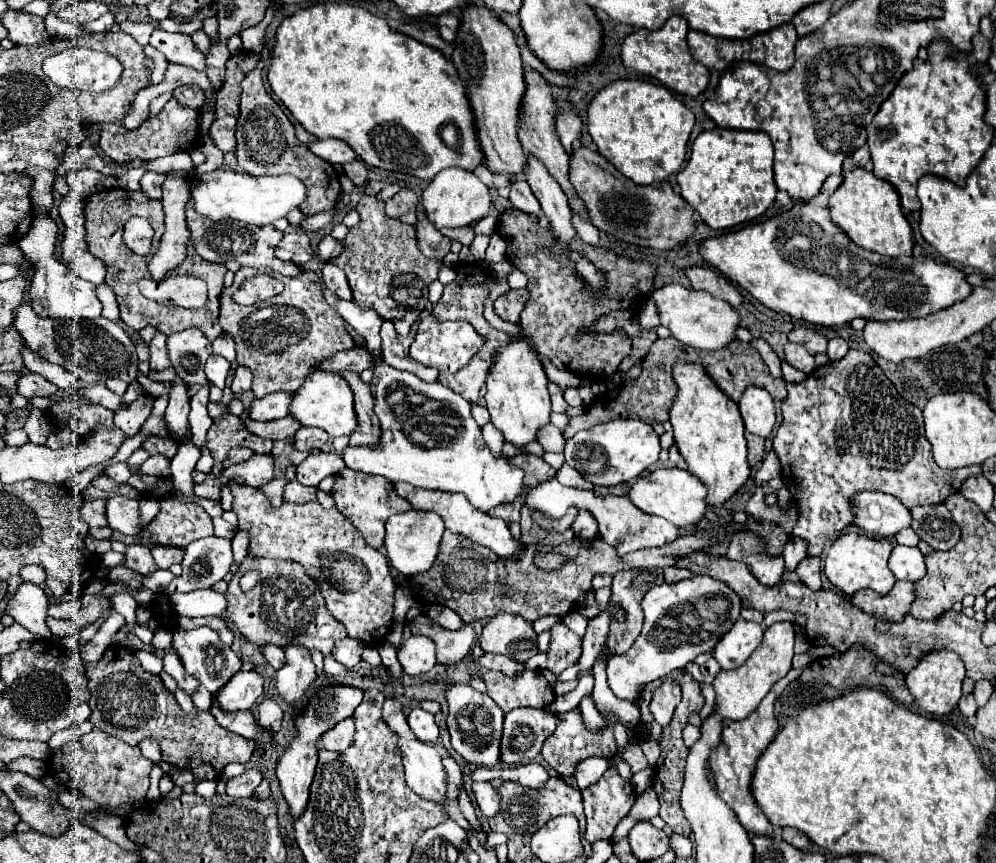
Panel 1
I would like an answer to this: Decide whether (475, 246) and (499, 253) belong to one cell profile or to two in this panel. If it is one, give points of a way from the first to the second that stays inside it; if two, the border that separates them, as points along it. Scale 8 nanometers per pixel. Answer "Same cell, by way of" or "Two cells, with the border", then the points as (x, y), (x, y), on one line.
Two cells, with the border (485, 260), (486, 250), (490, 245), (490, 237)

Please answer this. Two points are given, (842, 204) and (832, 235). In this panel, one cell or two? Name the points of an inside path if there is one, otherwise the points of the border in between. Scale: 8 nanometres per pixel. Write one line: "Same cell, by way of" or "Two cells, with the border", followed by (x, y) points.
Two cells, with the border (843, 173), (844, 182), (836, 188), (836, 191), (828, 200), (831, 219), (844, 230), (856, 246), (870, 252), (877, 252), (883, 257)

